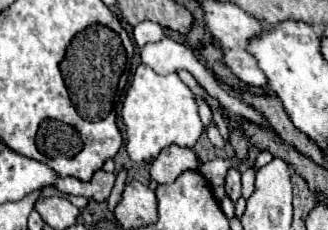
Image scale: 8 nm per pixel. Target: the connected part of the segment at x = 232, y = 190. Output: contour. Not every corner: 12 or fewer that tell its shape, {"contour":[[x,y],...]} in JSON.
{"contour":[[240,172],[226,174],[226,194],[232,202],[240,198]]}

